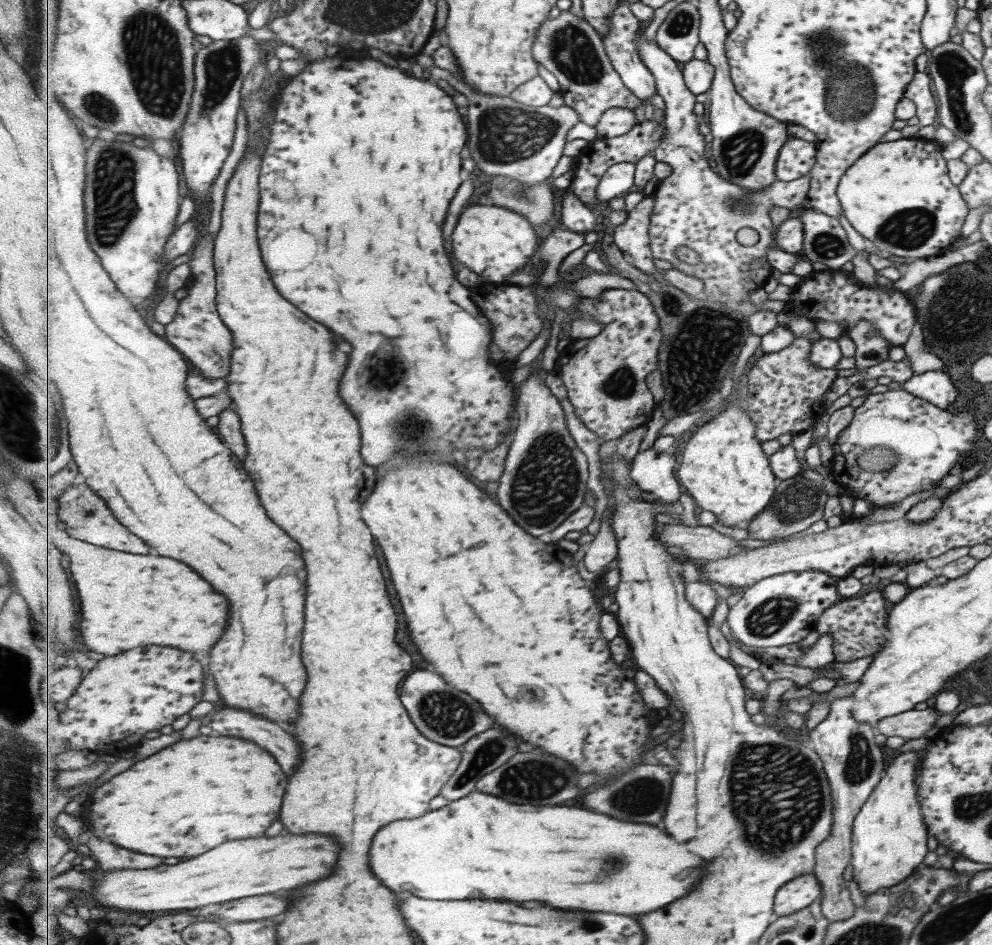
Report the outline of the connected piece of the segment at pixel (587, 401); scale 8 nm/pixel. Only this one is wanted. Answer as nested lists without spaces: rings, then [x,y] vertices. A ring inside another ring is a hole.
[[[612,288],[609,290],[604,290],[599,296],[601,300],[601,305],[609,307],[609,311],[615,312],[615,319],[609,326],[604,326],[604,330],[601,331],[601,334],[595,336],[594,338],[585,338],[583,340],[572,341],[571,344],[561,353],[559,360],[558,372],[564,382],[566,390],[568,392],[568,399],[570,400],[572,406],[575,410],[575,415],[584,426],[591,430],[595,435],[598,436],[600,442],[615,440],[616,438],[621,438],[623,434],[627,432],[633,432],[635,428],[645,425],[649,420],[651,413],[655,410],[657,403],[653,400],[653,394],[647,386],[647,376],[651,372],[655,372],[657,368],[660,368],[660,348],[663,345],[663,331],[661,330],[660,315],[656,313],[656,307],[652,303],[652,299],[648,297],[645,293],[635,289],[635,290],[625,290],[620,288]]]

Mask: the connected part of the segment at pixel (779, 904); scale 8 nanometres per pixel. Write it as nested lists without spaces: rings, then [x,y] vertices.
[[[808,873],[788,882],[776,894],[775,911],[779,917],[789,916],[812,904],[821,894],[819,883]]]

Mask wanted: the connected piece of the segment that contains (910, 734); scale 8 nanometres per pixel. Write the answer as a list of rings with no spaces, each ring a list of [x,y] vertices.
[[[927,707],[924,710],[906,710],[904,713],[894,714],[880,718],[875,726],[876,734],[883,736],[900,736],[903,739],[919,738],[927,732],[937,719],[933,709]]]

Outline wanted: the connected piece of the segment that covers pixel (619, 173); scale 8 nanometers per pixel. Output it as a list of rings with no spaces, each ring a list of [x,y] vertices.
[[[624,162],[613,165],[599,183],[598,203],[632,192],[635,186],[635,163]]]

